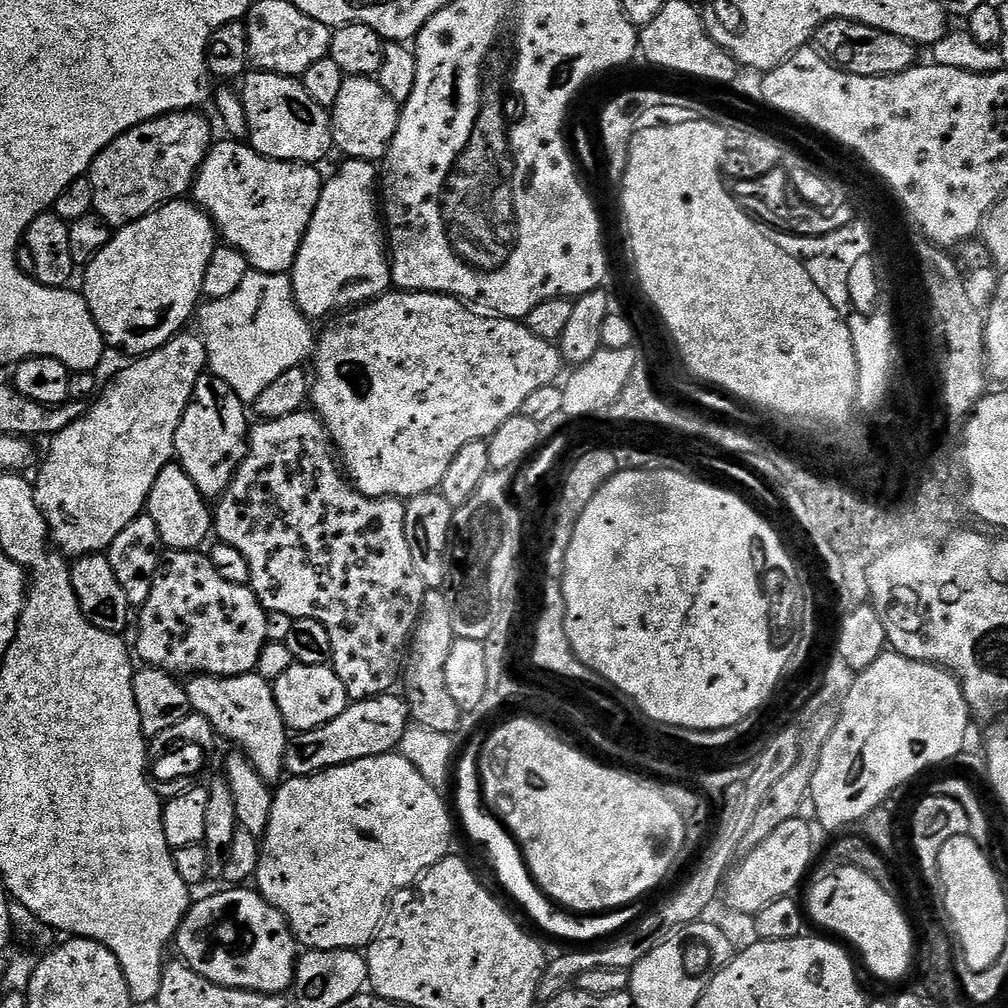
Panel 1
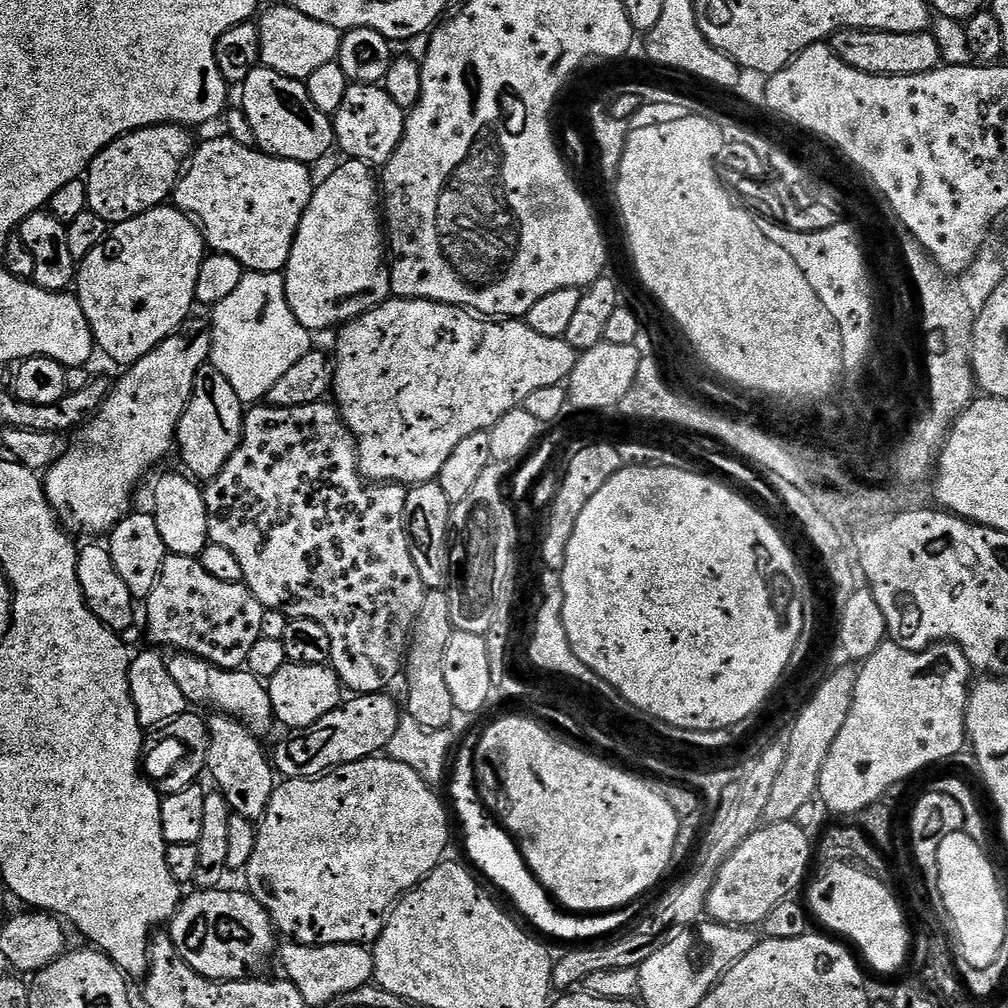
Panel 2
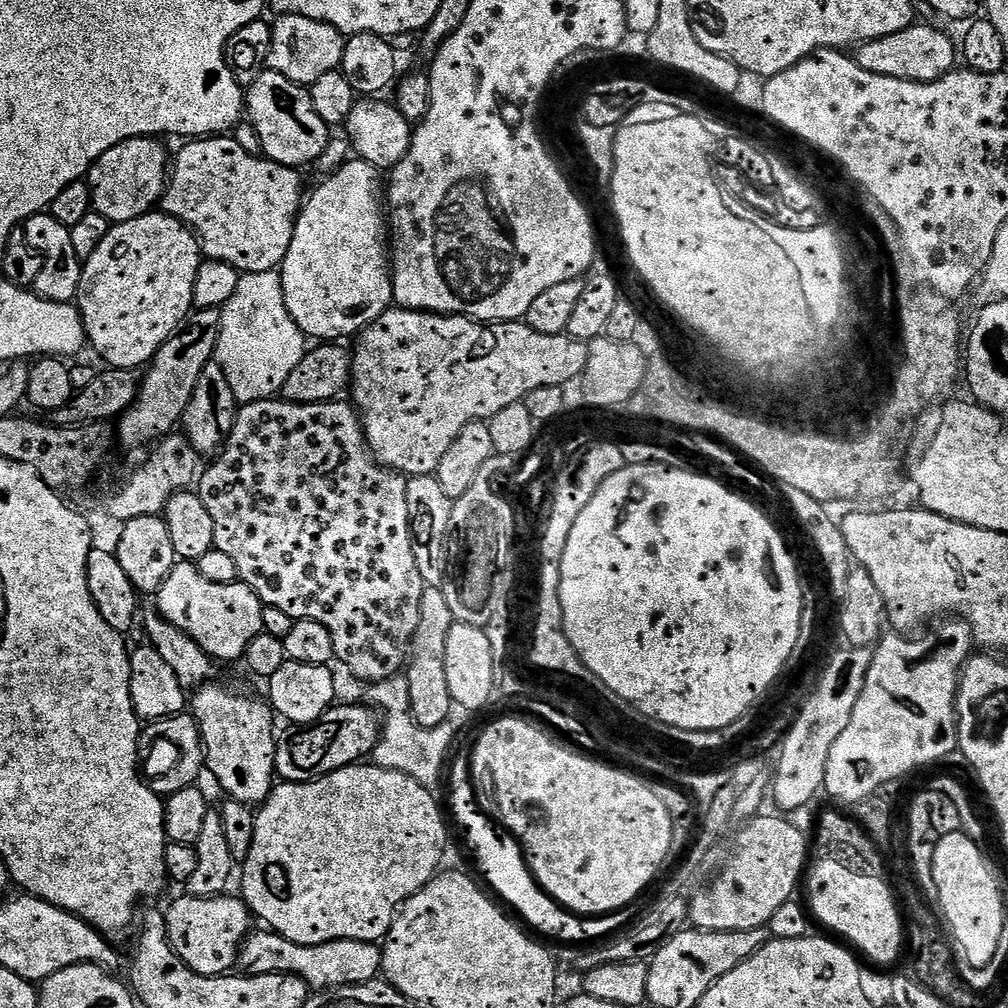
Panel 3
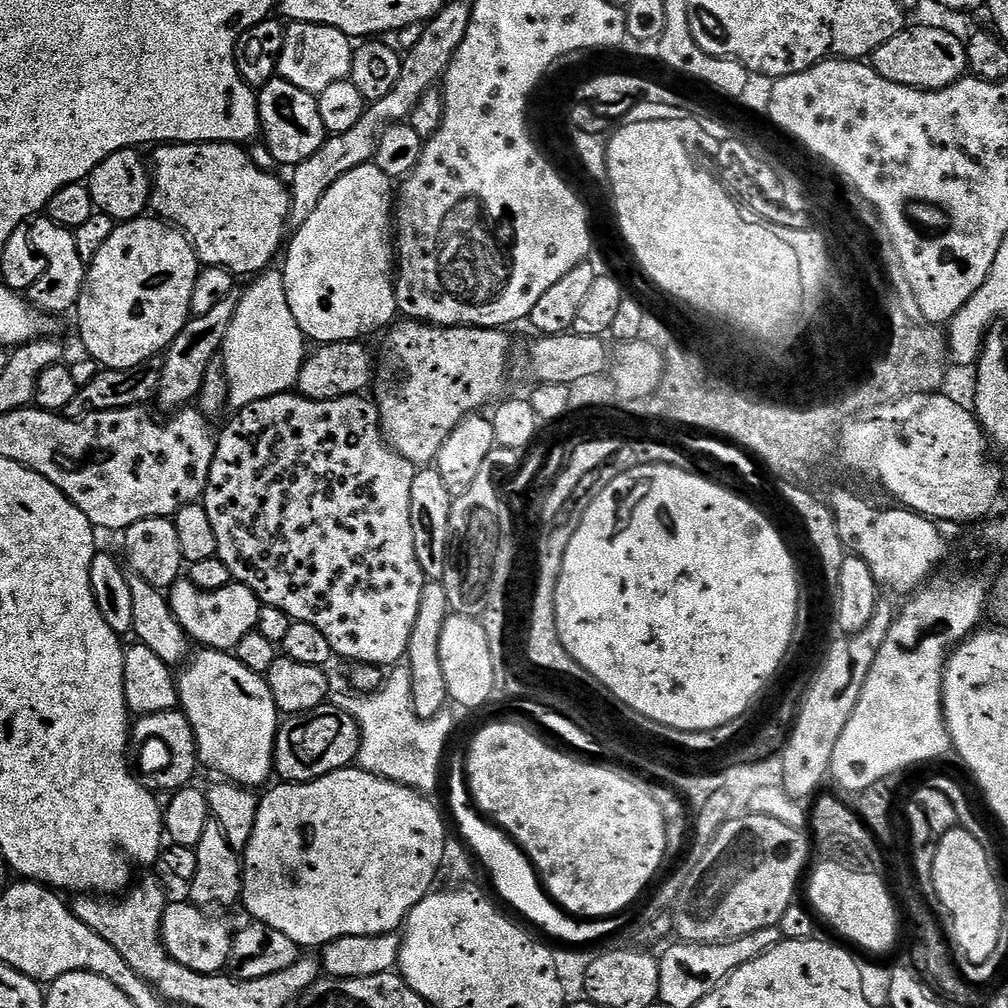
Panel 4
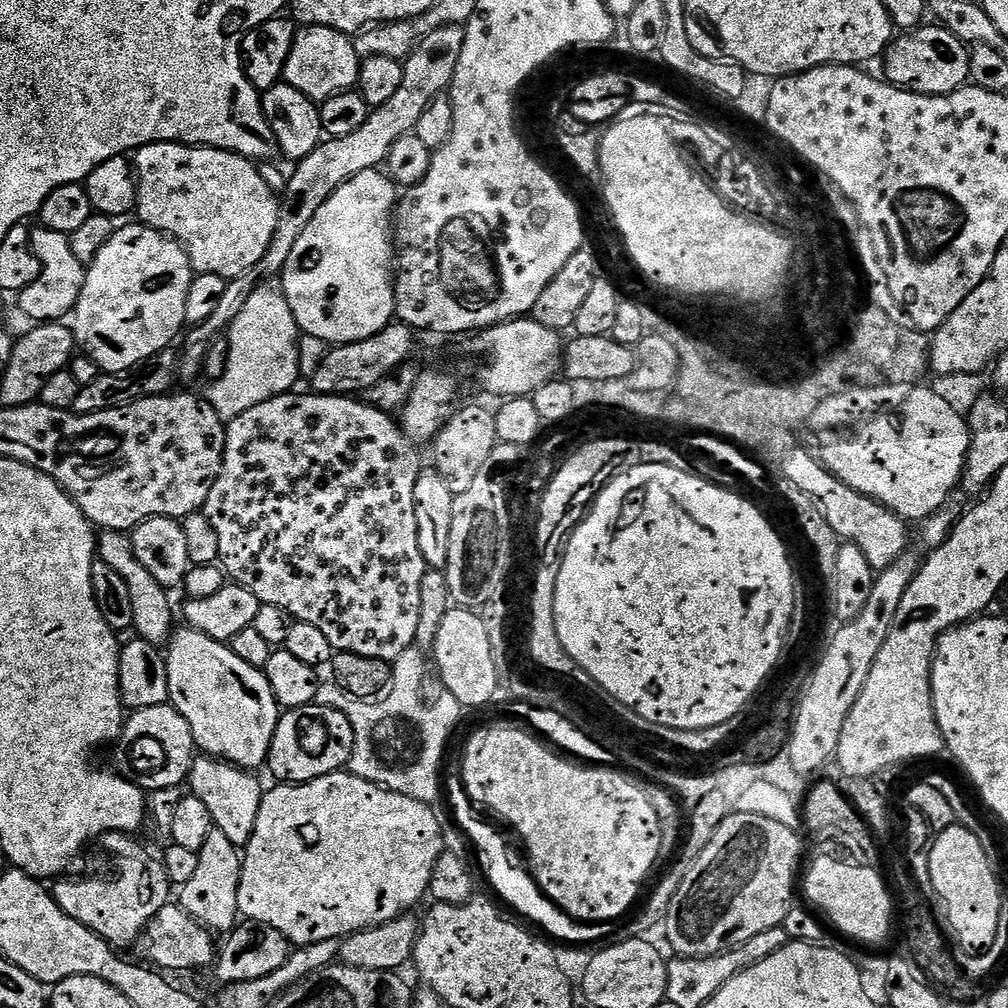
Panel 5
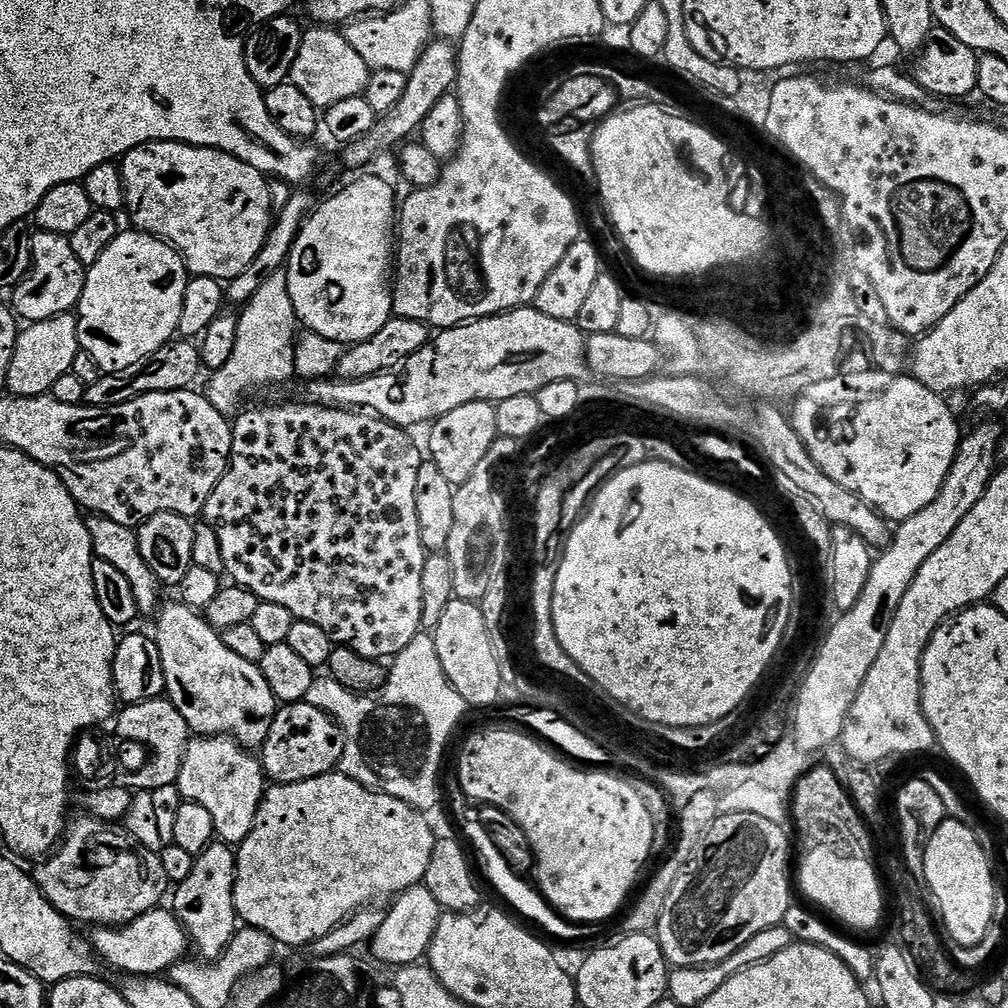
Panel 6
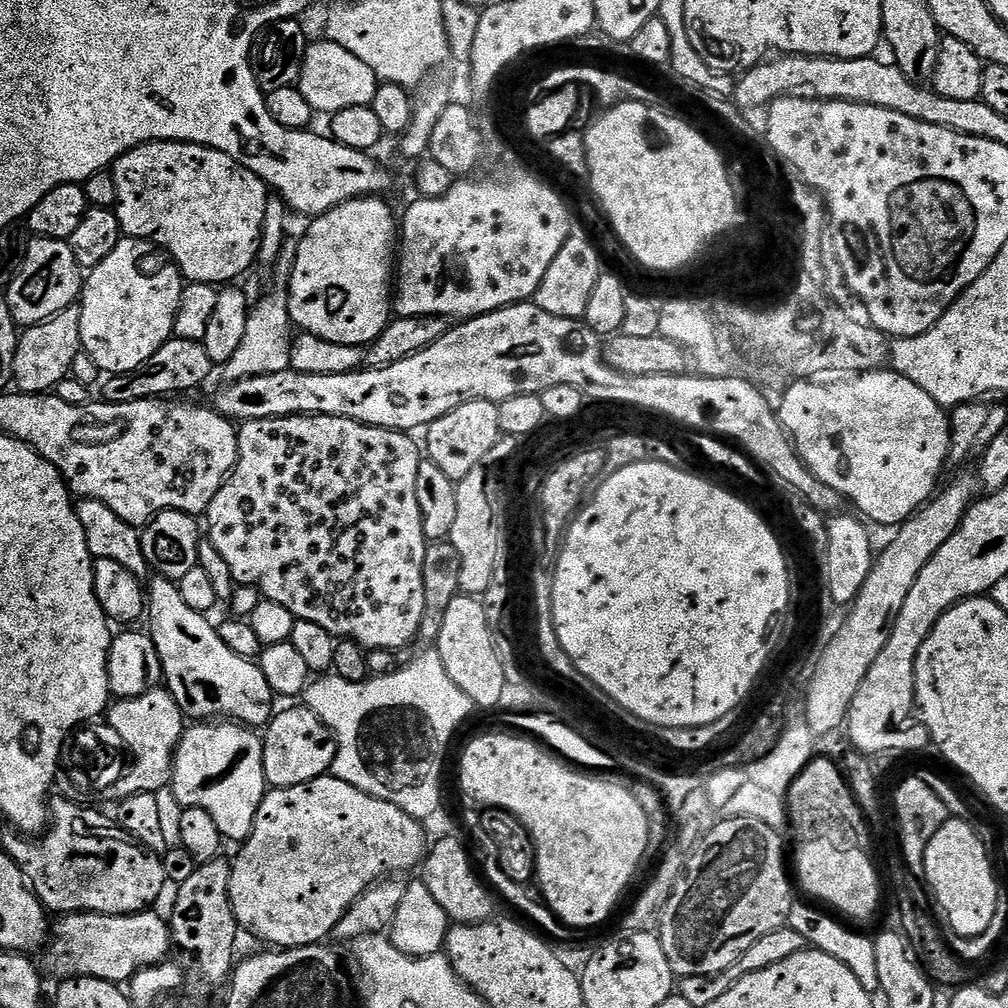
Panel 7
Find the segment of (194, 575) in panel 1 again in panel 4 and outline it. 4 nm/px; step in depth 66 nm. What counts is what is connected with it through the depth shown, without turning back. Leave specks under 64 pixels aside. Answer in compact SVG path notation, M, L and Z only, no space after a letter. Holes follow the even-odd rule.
M181 578L172 585L167 593L170 606L178 618L178 622L186 630L189 641L205 649L231 653L246 638L246 634L257 631L260 599L245 584L235 582L222 586L222 590L202 590L194 586L194 582Z

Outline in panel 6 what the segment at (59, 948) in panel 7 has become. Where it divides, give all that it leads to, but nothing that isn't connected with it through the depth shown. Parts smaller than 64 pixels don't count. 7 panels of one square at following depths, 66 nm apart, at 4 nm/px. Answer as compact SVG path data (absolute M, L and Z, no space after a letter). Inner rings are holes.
M161 906L138 917L134 922L118 928L97 927L90 943L99 959L105 965L117 968L120 974L129 976L159 977L170 968L185 959L187 948L190 948L188 933L183 924L176 919L176 913Z

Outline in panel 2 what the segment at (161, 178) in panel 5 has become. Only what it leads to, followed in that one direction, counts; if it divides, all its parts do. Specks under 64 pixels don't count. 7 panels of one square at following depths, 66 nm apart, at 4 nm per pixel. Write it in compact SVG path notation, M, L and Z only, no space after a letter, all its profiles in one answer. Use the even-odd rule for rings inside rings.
M228 136L208 140L205 144L197 143L170 200L200 225L204 243L212 252L238 258L240 265L248 272L283 273L288 267L298 226L310 206L314 191L313 169L302 162L267 156L259 148L248 144L231 140Z

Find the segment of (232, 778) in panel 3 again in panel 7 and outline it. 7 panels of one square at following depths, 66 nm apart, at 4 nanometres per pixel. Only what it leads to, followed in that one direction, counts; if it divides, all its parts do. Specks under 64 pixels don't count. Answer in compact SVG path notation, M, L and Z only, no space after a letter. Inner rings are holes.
M164 576L151 577L146 590L146 614L150 618L148 633L158 650L159 661L163 666L163 683L174 698L184 716L192 722L206 722L217 719L217 714L234 719L249 727L265 727L275 713L275 693L270 690L266 676L255 661L242 658L226 646L219 629L208 620L205 613L190 608L181 596L179 585Z

